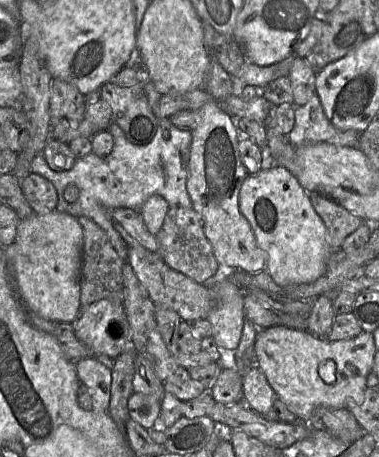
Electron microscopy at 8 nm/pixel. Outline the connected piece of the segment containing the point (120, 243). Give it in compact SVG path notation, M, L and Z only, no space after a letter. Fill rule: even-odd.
M169 118L158 119L158 129L153 139L145 145L131 143L121 127L112 122L108 130L113 136L114 145L109 155L99 157L95 153L77 158L75 164L69 170L55 171L47 163L43 154L37 155L31 163L31 171L40 174L50 180L58 193L56 210L69 213L75 217L86 216L94 220L108 235L113 247L123 261L128 261L128 245L120 233L116 231L110 221L110 211L117 207L127 207L139 210L144 202L154 194L166 199L170 207L193 208L190 195L187 191L187 179L189 173L190 150L192 144L192 131L179 129L174 126ZM70 185L79 188L79 197L74 202L68 202L63 197L64 189Z

